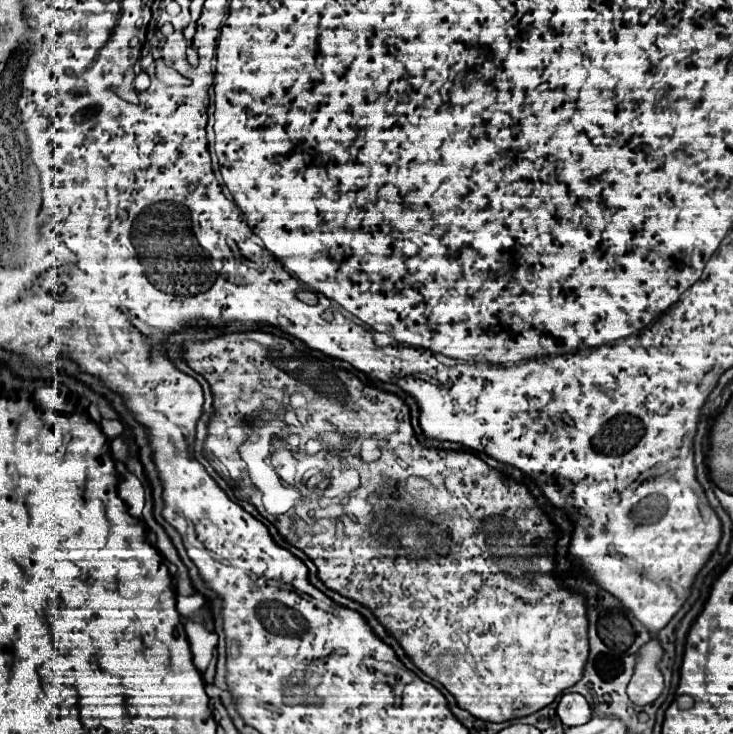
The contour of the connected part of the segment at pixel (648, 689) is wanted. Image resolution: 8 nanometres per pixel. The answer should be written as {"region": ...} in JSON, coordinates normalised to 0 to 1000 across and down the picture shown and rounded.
{"region":[[[888,871],[872,890],[869,911],[858,928],[855,944],[866,960],[888,960],[905,944],[905,920],[896,909],[905,884],[896,871]]]}

